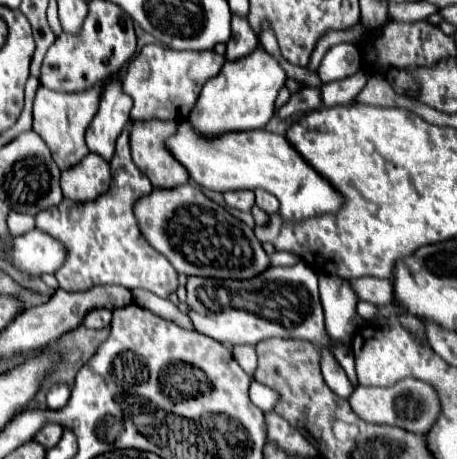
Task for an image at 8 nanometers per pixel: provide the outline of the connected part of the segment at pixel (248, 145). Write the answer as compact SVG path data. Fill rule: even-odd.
M181 123L179 131L167 141L167 147L173 157L185 165L189 175L193 175L197 185L219 193L237 189L263 189L273 193L281 203L283 221L303 221L323 213L333 215L347 201L325 177L301 159L285 137L265 129L227 133L217 139L201 139L189 123Z

